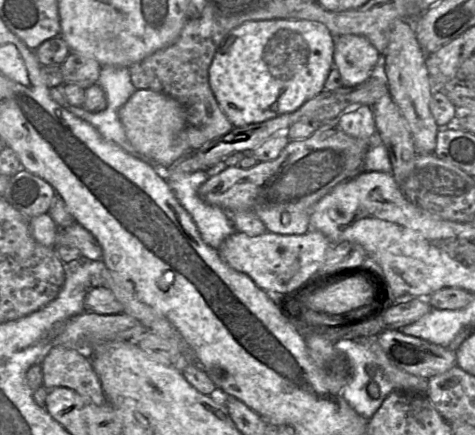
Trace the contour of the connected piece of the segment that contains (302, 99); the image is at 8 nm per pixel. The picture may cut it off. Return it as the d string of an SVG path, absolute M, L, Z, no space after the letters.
M302 19L244 22L222 40L209 67L209 85L220 108L234 127L264 122L297 110L324 89L334 66L335 36L325 25Z

